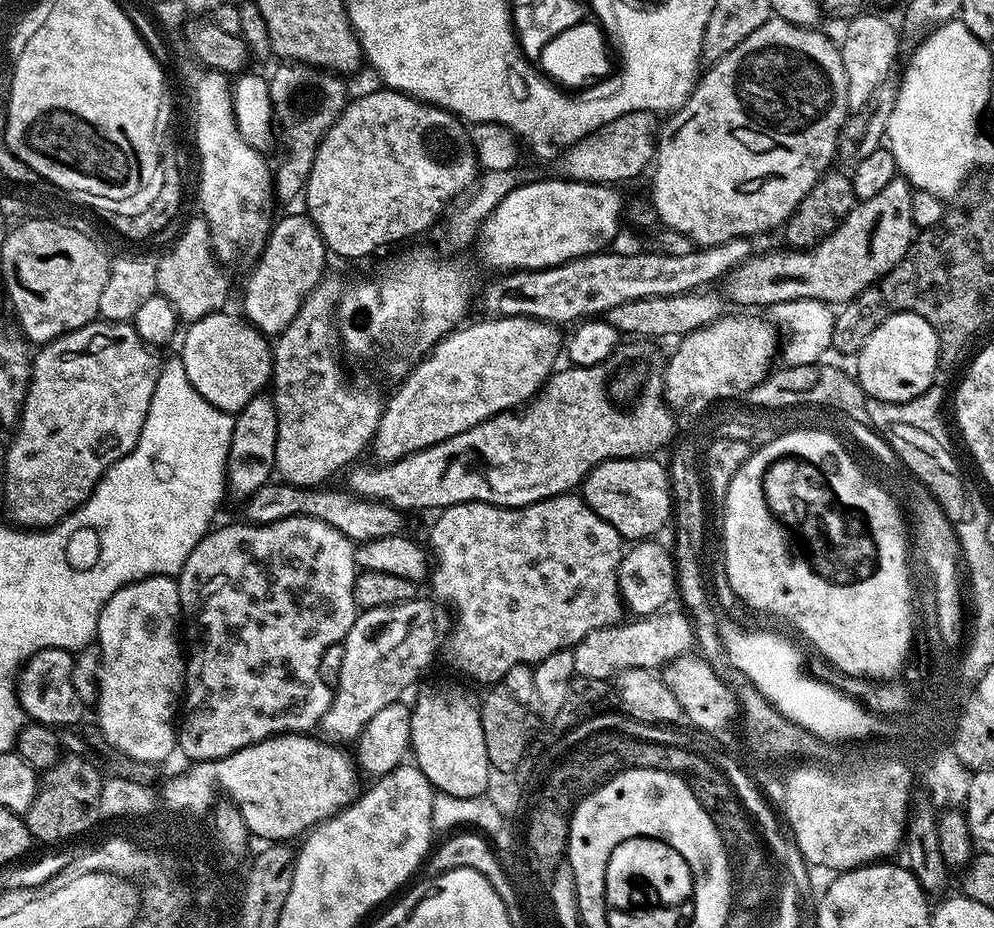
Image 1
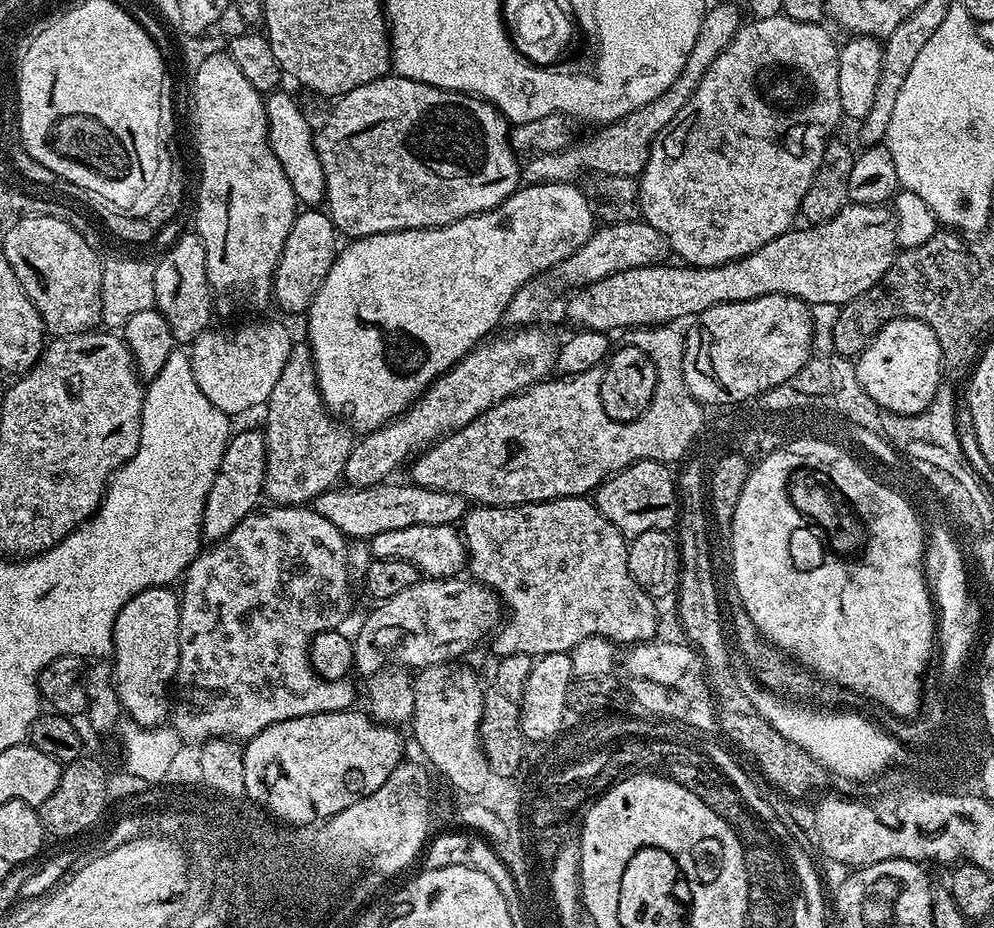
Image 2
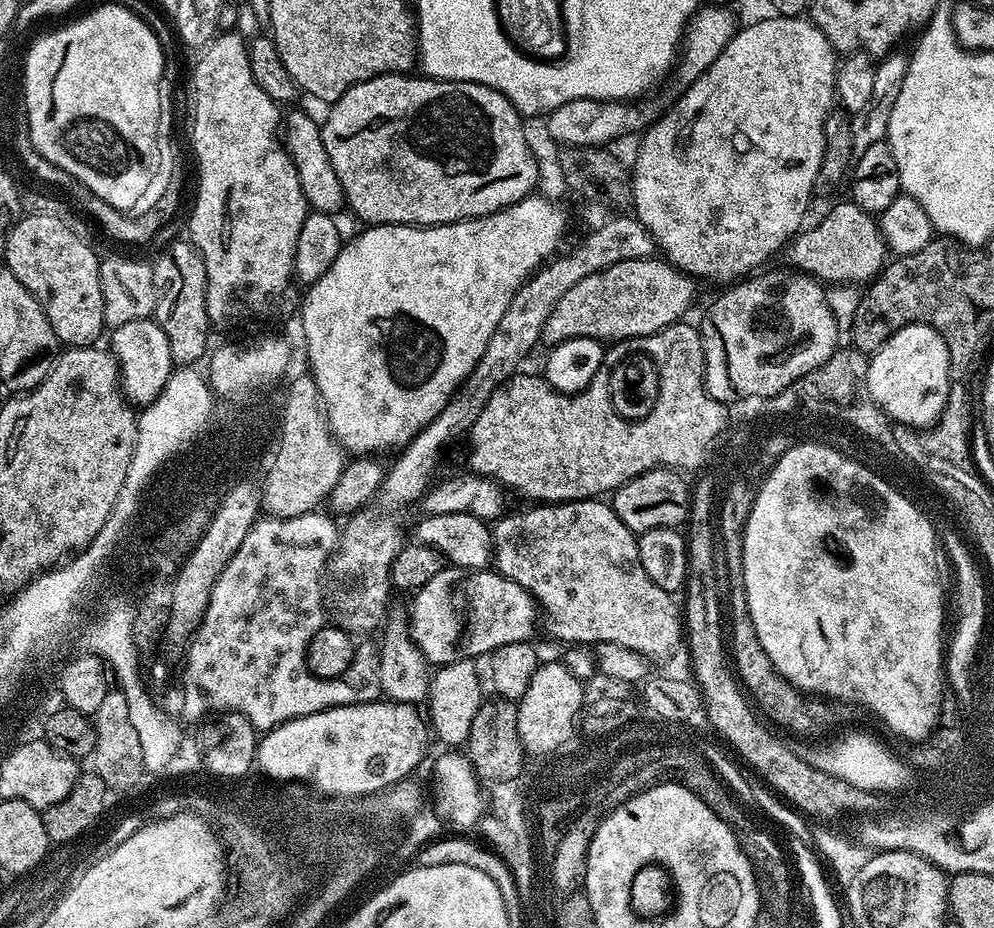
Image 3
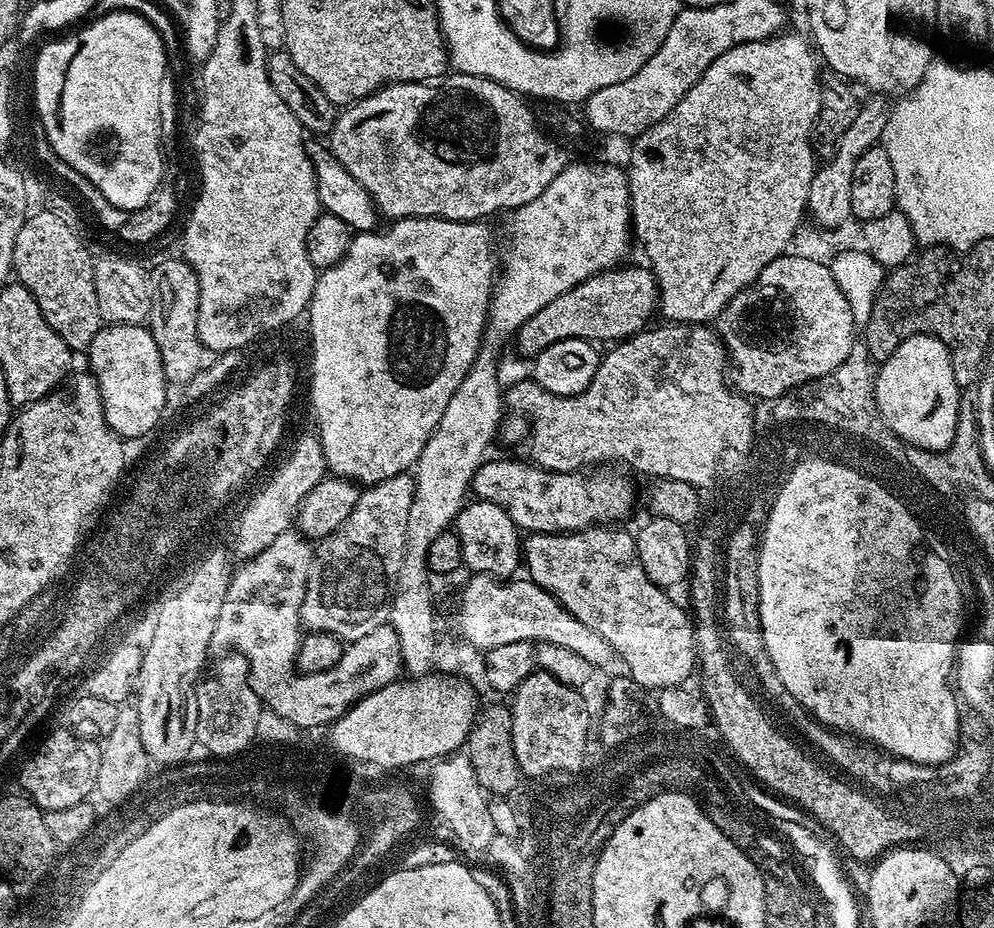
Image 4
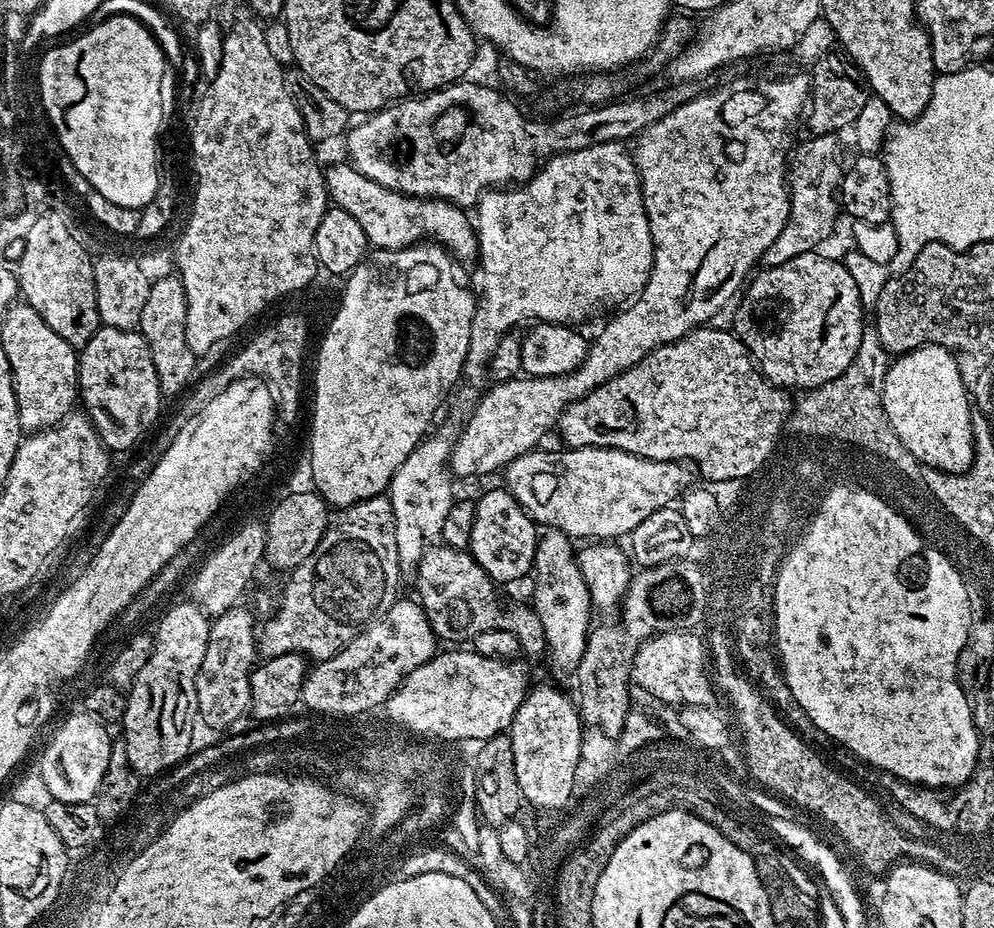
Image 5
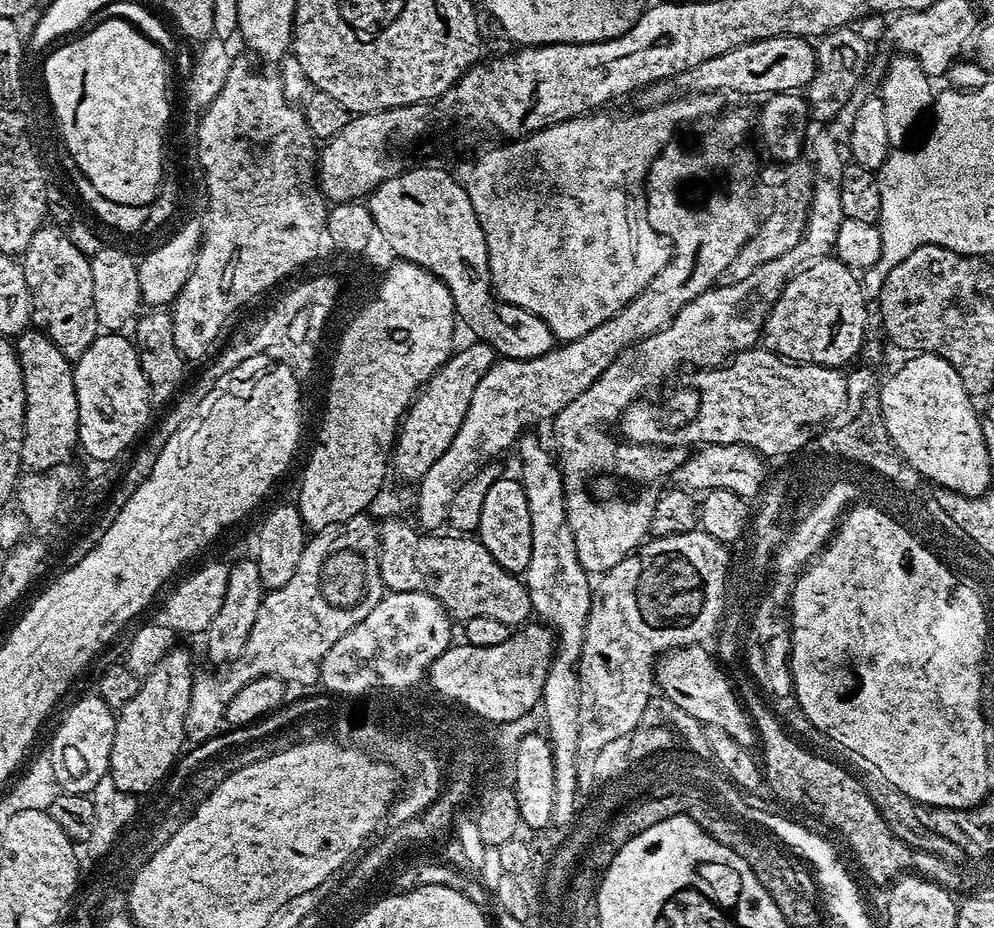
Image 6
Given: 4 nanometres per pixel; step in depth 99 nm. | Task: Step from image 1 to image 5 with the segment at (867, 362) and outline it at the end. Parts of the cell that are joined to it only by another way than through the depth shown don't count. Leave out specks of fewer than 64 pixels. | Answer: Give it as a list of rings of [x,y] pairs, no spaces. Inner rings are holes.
[[[926,344],[922,348],[916,348],[912,352],[906,352],[897,355],[891,361],[888,373],[886,374],[884,384],[884,406],[886,418],[889,420],[890,426],[901,439],[902,446],[914,456],[919,464],[924,464],[927,467],[937,468],[943,472],[965,472],[972,465],[974,458],[974,442],[972,441],[972,409],[968,392],[962,386],[962,374],[958,374],[958,366],[954,362],[952,355],[942,346],[937,344]]]

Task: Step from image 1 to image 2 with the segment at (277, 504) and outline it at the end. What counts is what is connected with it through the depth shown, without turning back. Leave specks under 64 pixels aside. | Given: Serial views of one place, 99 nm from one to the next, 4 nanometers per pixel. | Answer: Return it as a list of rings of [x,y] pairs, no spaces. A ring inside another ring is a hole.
[[[411,482],[392,483],[375,484],[369,488],[333,486],[316,496],[314,507],[326,522],[334,522],[340,533],[356,542],[367,541],[386,530],[402,530],[402,526],[455,525],[470,511],[469,501],[456,492],[419,488]]]

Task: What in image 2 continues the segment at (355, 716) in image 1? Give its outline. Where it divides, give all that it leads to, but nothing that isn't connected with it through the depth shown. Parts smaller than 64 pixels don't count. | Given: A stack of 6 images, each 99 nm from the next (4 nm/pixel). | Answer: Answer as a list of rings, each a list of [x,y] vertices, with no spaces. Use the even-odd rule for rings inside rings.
[[[459,575],[444,580],[422,578],[414,586],[377,603],[364,620],[360,633],[354,636],[354,668],[364,678],[371,678],[389,663],[395,652],[408,644],[408,660],[417,669],[436,663],[456,662],[463,652],[487,641],[502,623],[502,601],[491,588]],[[408,632],[408,636],[406,633]],[[388,660],[388,661],[387,661]]]

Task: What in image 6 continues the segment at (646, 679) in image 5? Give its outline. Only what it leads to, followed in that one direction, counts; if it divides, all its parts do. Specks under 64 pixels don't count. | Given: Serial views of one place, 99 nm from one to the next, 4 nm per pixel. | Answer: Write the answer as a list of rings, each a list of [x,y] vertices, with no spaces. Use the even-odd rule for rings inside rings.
[[[691,644],[689,648],[678,648],[674,652],[667,653],[659,661],[658,664],[658,688],[662,691],[663,699],[669,700],[674,706],[680,706],[686,710],[687,714],[692,715],[702,725],[709,728],[717,728],[725,731],[726,734],[734,738],[744,748],[751,749],[757,743],[758,737],[756,729],[752,723],[752,717],[745,705],[742,703],[741,697],[736,696],[736,692],[732,689],[733,681],[726,675],[722,669],[717,667],[717,663],[710,659],[705,647],[699,644]]]

